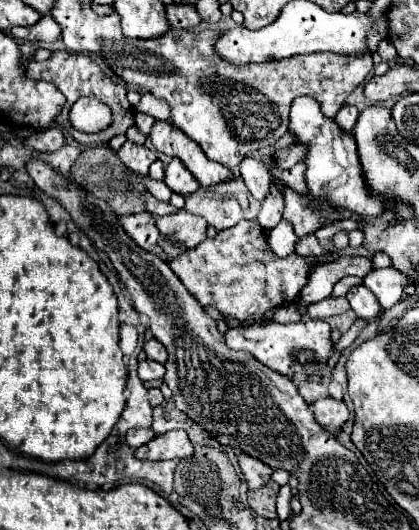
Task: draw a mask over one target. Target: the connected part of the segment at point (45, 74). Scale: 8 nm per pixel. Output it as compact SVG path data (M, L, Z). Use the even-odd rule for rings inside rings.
M54 52L54 56L48 60L48 62L38 62L38 66L28 66L26 70L28 78L32 80L48 80L52 84L56 84L56 88L66 96L66 104L60 112L60 116L56 118L58 124L72 136L76 138L78 142L84 142L84 144L92 144L92 142L108 142L112 136L118 136L118 134L124 134L132 124L134 124L134 114L132 114L132 106L130 102L126 100L126 86L122 82L114 82L112 78L108 78L100 66L90 58L90 56L82 56L82 54L76 54L76 52ZM78 98L96 98L100 102L104 102L110 110L112 110L112 124L108 128L104 128L102 132L96 132L96 134L84 134L84 132L78 132L74 130L74 126L70 124L68 120L68 114L70 114L70 108L72 104L78 100Z

